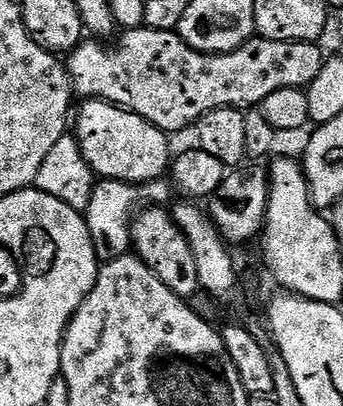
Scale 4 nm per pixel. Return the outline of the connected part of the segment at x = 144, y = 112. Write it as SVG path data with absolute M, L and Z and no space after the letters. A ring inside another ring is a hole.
M144 25L126 30L118 47L105 47L101 41L83 41L67 56L69 82L78 100L101 99L113 103L126 111L133 111L151 125L166 133L192 128L198 119L214 111L216 107L236 107L253 109L275 89L284 87L308 88L323 62L320 46L317 43L284 43L254 37L242 47L222 55L211 55L207 51L196 51L188 47L176 31L156 31Z

